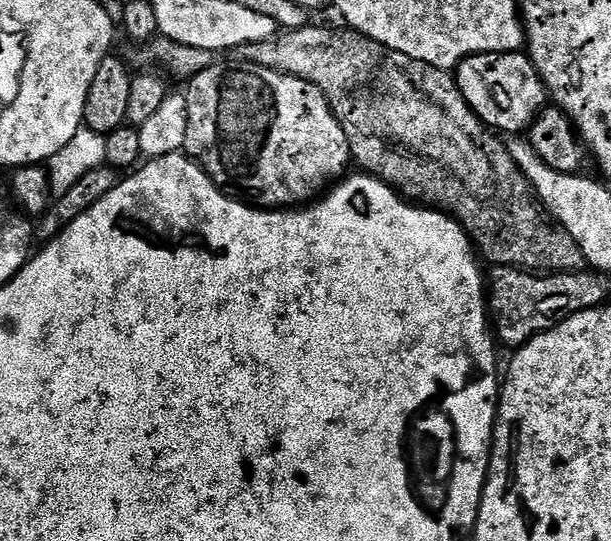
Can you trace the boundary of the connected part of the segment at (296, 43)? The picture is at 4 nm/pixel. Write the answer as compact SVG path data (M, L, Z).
M314 25L298 27L296 31L280 30L274 39L257 41L235 48L233 55L236 60L244 63L255 63L265 69L273 69L286 75L295 75L299 79L317 85L317 89L321 89L325 93L325 97L329 101L341 129L345 129L345 137L351 146L351 157L354 166L360 172L383 180L390 187L395 188L400 196L408 201L414 201L416 204L430 207L436 211L449 213L451 218L456 219L463 227L463 232L469 236L472 243L475 244L478 254L486 262L488 259L491 265L517 267L532 273L574 273L584 270L585 260L577 241L573 241L573 237L565 228L547 212L547 207L540 201L538 193L533 189L533 185L527 180L525 173L517 165L517 161L513 161L507 143L472 113L471 107L465 101L465 97L459 92L459 87L456 85L454 74L451 71L442 71L433 65L425 65L425 61L417 61L417 57L405 57L405 53L397 53L393 49L373 41L367 35L360 35L358 31L342 30L334 31L331 27L314 27Z

